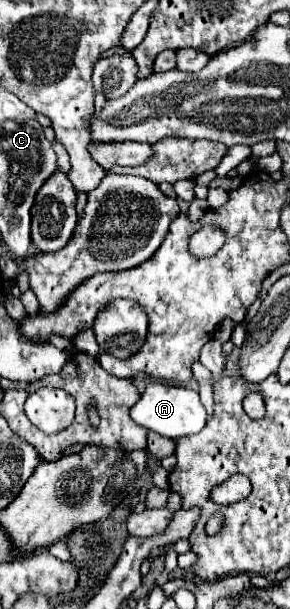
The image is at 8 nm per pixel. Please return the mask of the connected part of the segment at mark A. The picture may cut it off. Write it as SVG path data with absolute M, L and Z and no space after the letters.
M153 382L145 388L137 406L131 408L131 418L139 426L143 426L151 432L167 436L171 440L179 440L183 436L201 432L207 422L207 412L205 412L205 406L201 404L199 394L195 390L185 388L185 386L171 386L171 384L163 384L163 382Z

